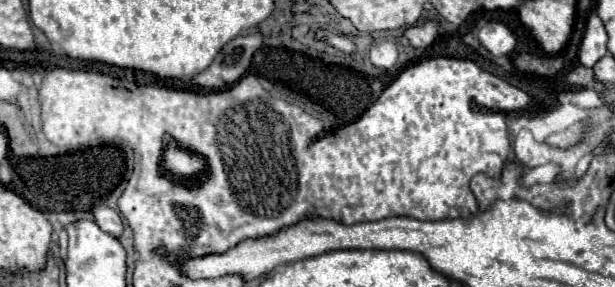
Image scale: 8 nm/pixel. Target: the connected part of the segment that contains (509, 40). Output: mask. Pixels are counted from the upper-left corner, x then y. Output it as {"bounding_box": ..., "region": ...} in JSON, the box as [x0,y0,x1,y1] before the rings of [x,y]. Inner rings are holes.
{"bounding_box":[480,21,516,57],"region":[[[488,21],[482,29],[480,29],[480,43],[496,57],[500,55],[510,55],[516,47],[516,37],[512,35],[512,31],[500,23],[500,21]]]}

